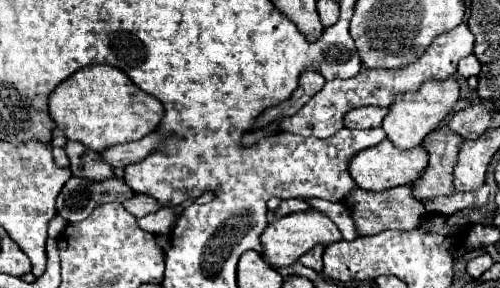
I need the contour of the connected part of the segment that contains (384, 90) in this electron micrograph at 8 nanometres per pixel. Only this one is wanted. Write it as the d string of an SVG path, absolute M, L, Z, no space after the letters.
M465 23L455 27L453 31L447 31L439 35L429 49L423 53L423 57L407 67L399 69L361 69L353 79L333 79L327 81L325 87L309 101L305 103L293 117L285 117L279 121L279 129L303 137L319 137L327 139L333 133L337 133L343 127L343 115L355 107L363 105L377 105L377 107L389 107L393 103L395 93L399 91L415 91L419 85L427 79L445 79L449 75L455 75L457 61L461 57L467 57L473 53L475 37L469 31Z

